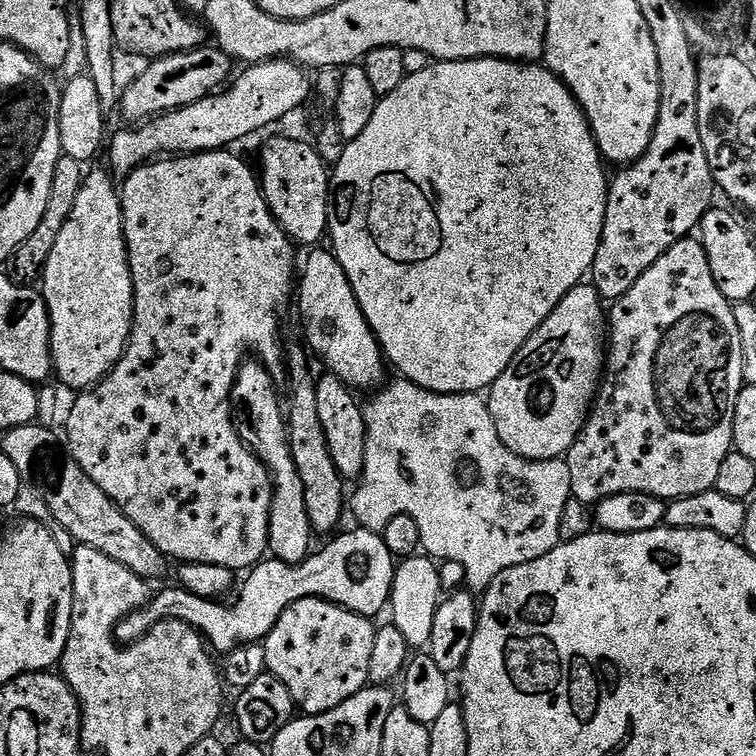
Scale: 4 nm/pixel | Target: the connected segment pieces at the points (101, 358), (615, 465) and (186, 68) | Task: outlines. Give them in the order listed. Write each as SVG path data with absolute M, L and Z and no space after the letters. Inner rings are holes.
M89 171L85 175L78 198L74 198L74 210L70 210L70 218L66 226L62 226L62 234L58 234L54 250L50 250L50 258L46 258L42 277L42 295L52 327L52 371L55 379L75 390L96 387L122 358L132 333L134 286L128 247L124 241L124 215L120 209L117 185L115 188L113 177L104 172Z
M689 238L679 240L626 294L615 301L610 308L610 339L606 344L606 379L600 385L596 403L584 429L578 434L572 449L566 457L570 470L572 495L584 504L595 506L601 500L618 494L646 494L656 496L659 500L671 502L683 496L693 496L703 492L713 491L716 487L718 470L729 452L733 451L732 431L734 430L734 406L738 402L738 394L746 387L744 382L744 333L742 326L736 320L736 309L731 300L726 299L722 290L718 290L718 282L714 282L714 274L710 266L708 251L699 239Z
M201 46L193 52L176 52L172 56L153 59L146 72L128 88L123 89L119 115L124 115L128 122L143 122L176 108L190 106L223 89L233 75L232 67L232 57L215 46Z

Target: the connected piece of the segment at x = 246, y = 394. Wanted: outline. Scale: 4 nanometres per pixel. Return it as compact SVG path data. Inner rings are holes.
M256 358L245 359L240 365L232 387L232 421L240 441L264 463L264 468L272 478L272 505L268 531L271 555L284 563L300 564L314 552L314 547L312 547L314 529L310 522L310 514L306 514L306 494L302 490L302 478L298 478L298 466L294 466L294 454L290 450L286 408L282 403L281 393L280 396L276 393L276 384L268 372L271 372L269 365Z

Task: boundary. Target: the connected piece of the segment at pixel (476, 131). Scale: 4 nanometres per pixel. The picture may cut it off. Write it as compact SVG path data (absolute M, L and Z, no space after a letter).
M485 58L483 60L442 60L432 63L429 68L422 70L422 74L414 74L413 76L406 77L402 82L402 86L398 86L398 90L394 90L394 94L379 97L376 109L374 110L374 118L370 118L366 130L362 130L362 134L358 134L358 138L347 141L343 146L345 147L344 153L341 154L336 168L334 164L330 172L331 207L333 209L377 208L380 213L377 214L376 221L373 224L343 224L336 217L336 214L329 215L328 236L330 237L330 241L332 240L330 248L331 251L336 253L338 262L342 262L342 270L346 270L346 278L358 298L360 309L366 318L366 322L372 328L372 333L378 338L380 349L384 351L385 361L391 367L393 364L400 371L397 373L403 379L431 392L446 394L447 396L457 396L463 392L483 393L485 390L491 388L494 381L504 373L506 366L510 366L510 362L518 354L518 350L522 350L522 346L526 346L526 342L536 333L538 326L542 326L542 322L546 322L546 318L550 318L550 314L558 306L558 302L562 302L562 298L566 298L566 294L570 294L570 290L574 290L579 284L585 283L586 277L591 273L592 267L594 266L594 258L598 254L598 246L602 242L602 230L606 222L606 202L608 201L610 176L609 173L604 173L606 161L600 154L600 148L596 145L592 127L588 125L588 119L580 108L580 103L574 98L572 91L552 71L536 62L520 63L514 60L498 60L495 58Z

